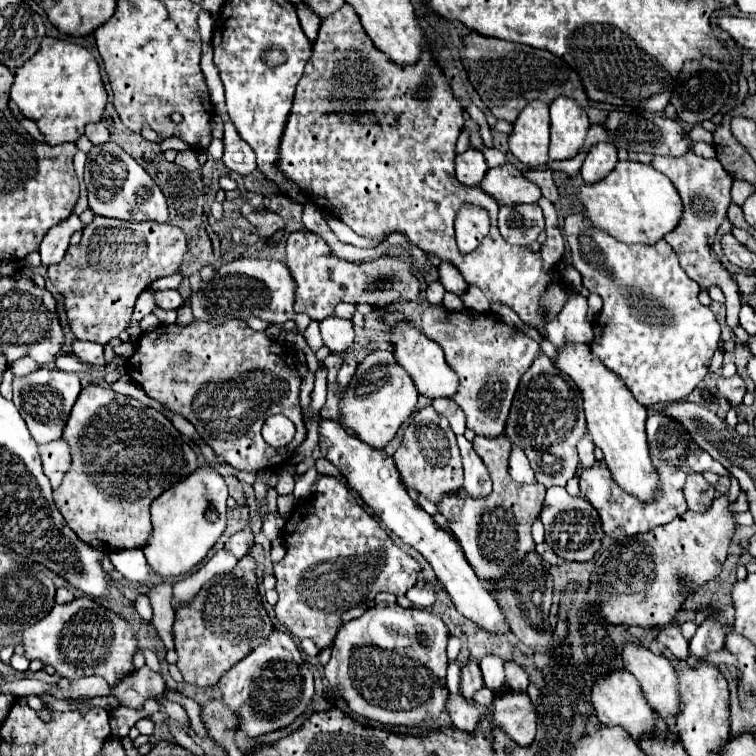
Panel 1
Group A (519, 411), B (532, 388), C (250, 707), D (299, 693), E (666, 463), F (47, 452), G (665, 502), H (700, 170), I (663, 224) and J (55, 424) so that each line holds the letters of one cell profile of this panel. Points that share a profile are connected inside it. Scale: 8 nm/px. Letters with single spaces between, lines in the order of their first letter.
A B
C D
E G
F
H
I
J

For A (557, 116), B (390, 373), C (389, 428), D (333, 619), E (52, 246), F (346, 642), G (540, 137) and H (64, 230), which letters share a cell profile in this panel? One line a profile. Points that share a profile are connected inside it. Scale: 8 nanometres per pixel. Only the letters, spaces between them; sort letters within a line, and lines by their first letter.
A
B C
D
E H
F
G

